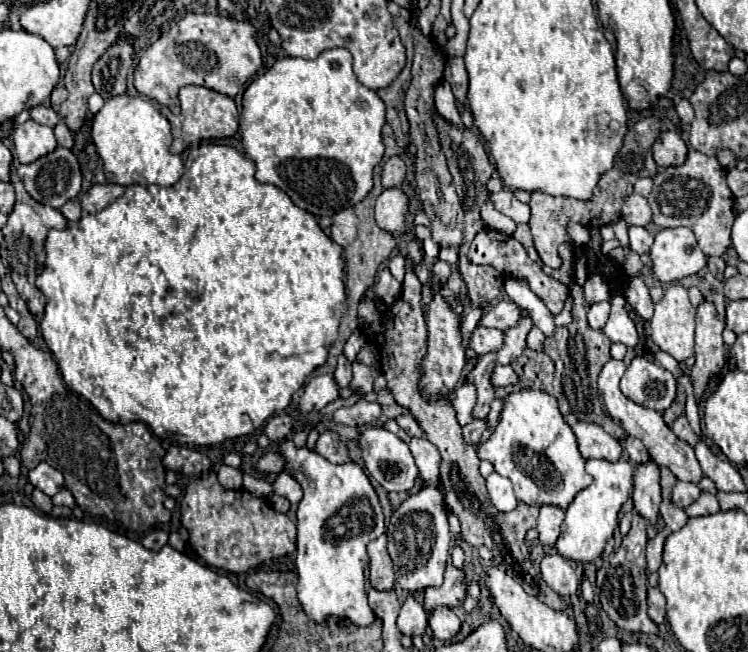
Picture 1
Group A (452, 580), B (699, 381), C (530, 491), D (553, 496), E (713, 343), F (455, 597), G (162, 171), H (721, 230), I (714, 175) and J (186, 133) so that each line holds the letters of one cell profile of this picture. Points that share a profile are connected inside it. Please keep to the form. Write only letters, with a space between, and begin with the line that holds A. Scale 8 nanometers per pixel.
A F
B E
C D
G
H I
J

